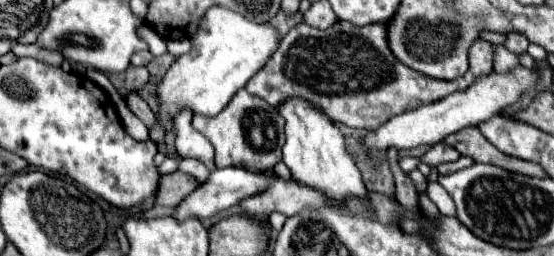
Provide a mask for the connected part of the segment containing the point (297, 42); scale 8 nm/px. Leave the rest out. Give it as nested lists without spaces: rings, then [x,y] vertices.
[[[337,21],[325,31],[299,23],[281,39],[269,63],[245,85],[245,89],[273,107],[293,95],[301,95],[319,105],[335,123],[373,131],[399,113],[435,103],[455,91],[465,91],[479,77],[493,73],[493,53],[493,43],[479,39],[469,49],[467,73],[453,81],[441,81],[413,73],[391,55],[385,39],[385,23],[357,27]]]

